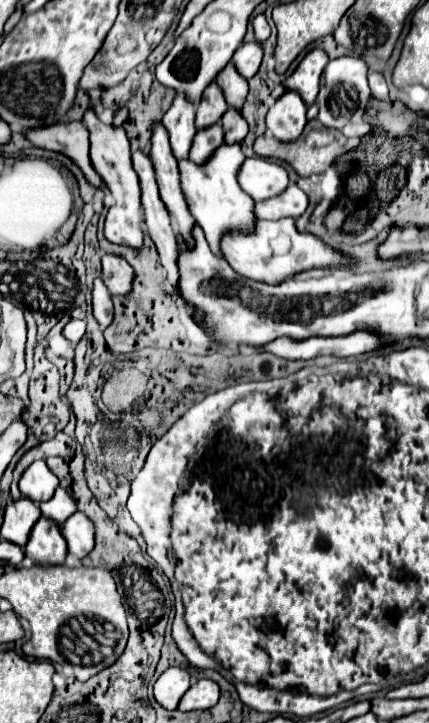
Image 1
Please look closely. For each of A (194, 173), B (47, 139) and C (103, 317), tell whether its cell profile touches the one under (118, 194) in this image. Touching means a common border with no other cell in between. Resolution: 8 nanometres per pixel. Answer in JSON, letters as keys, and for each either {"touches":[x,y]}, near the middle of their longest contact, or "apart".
{"A":"apart","B":{"touches":[89,154]},"C":"apart"}

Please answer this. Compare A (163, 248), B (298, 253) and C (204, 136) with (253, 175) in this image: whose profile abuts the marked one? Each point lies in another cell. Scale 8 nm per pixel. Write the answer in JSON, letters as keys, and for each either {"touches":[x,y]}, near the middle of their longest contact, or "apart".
{"A":"apart","B":"apart","C":"apart"}

